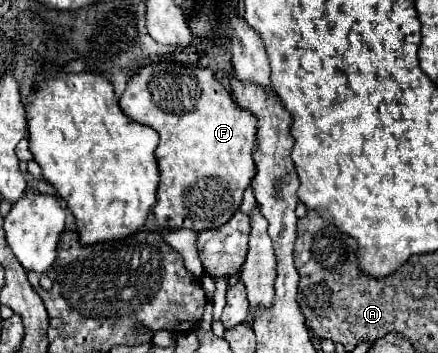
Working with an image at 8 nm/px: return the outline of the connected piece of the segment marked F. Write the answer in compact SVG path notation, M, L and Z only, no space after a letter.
M165 61L159 63L159 65L149 65L127 81L127 89L121 95L119 105L121 105L121 111L131 121L153 127L159 133L159 139L161 139L157 149L155 149L155 157L157 157L159 171L161 171L161 181L159 181L159 189L157 189L157 203L153 207L157 223L163 229L191 229L191 231L207 231L207 229L215 229L215 227L221 227L223 223L227 223L233 217L233 213L241 207L243 191L251 183L251 179L255 177L255 163L253 163L253 157L251 157L253 147L255 147L255 117L249 111L237 107L237 103L231 99L231 95L225 91L225 87L213 77L213 71L203 69L203 67L183 67L179 63L165 63Z

